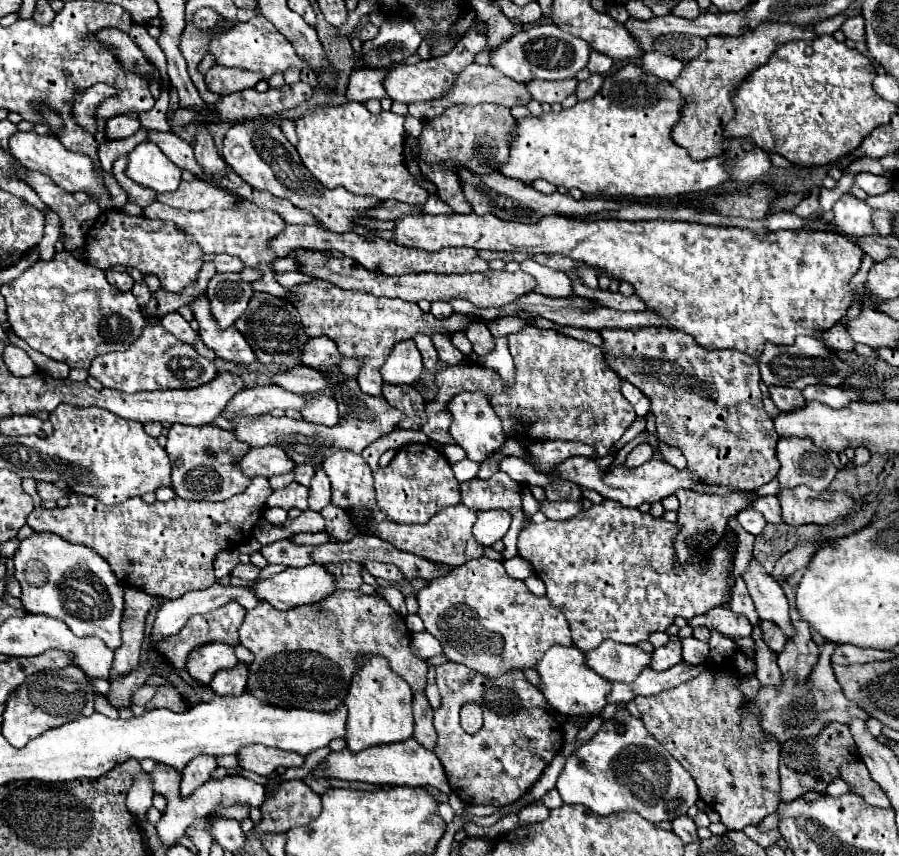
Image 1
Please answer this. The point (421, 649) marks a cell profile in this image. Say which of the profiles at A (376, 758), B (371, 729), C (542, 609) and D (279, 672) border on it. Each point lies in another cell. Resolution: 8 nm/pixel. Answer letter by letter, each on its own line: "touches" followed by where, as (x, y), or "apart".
A: apart
B: apart
C: touches (436, 638)
D: touches (413, 652)

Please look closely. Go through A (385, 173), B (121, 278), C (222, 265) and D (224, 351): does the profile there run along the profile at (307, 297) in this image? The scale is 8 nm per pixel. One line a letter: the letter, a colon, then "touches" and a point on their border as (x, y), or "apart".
A: apart
B: apart
C: apart
D: apart

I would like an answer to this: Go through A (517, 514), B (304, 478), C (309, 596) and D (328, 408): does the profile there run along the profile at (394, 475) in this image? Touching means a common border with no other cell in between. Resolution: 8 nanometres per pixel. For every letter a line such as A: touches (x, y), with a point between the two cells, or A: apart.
A: touches (460, 492)
B: apart
C: apart
D: apart

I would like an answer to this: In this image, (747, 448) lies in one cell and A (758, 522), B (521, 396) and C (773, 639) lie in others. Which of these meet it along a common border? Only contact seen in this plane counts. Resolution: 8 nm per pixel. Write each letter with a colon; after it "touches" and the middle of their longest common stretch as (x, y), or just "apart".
A: apart
B: touches (610, 365)
C: apart

